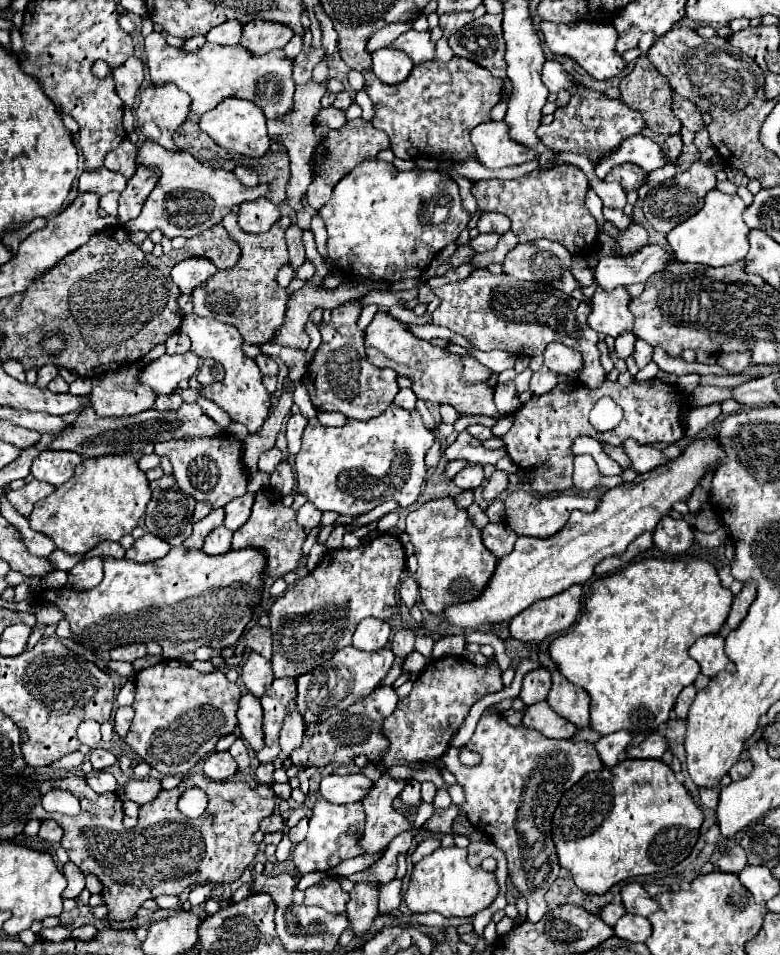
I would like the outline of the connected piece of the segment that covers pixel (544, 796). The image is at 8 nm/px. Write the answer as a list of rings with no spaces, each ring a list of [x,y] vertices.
[[[489,709],[483,711],[467,747],[481,755],[477,767],[463,767],[457,759],[455,747],[449,747],[447,755],[441,759],[463,787],[465,803],[435,809],[431,819],[421,825],[421,831],[451,834],[455,817],[465,813],[471,825],[487,835],[507,855],[509,875],[529,903],[527,919],[537,923],[549,911],[545,893],[561,869],[551,833],[553,811],[563,793],[569,791],[585,773],[601,771],[603,761],[599,759],[595,745],[589,741],[549,739],[537,729],[513,727],[501,715],[489,713]]]

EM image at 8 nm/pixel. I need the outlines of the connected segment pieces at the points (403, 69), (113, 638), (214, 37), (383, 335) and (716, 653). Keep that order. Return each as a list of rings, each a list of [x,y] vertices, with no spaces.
[[[385,47],[385,49],[377,49],[373,53],[373,73],[389,85],[401,83],[409,77],[413,69],[413,61],[395,47]]]
[[[173,547],[163,559],[153,563],[135,563],[131,559],[107,557],[105,577],[99,587],[91,591],[75,591],[67,587],[47,589],[41,593],[41,599],[57,605],[65,613],[75,639],[91,651],[107,653],[119,645],[155,641],[163,647],[165,659],[177,659],[181,653],[195,651],[203,645],[211,649],[225,649],[239,641],[255,613],[255,607],[261,603],[265,567],[267,557],[255,547],[229,549],[223,555],[207,555],[201,549],[187,551],[185,547]]]
[[[227,21],[207,33],[207,41],[217,45],[237,45],[241,39],[243,25],[239,21]]]
[[[377,311],[375,319],[365,329],[365,349],[367,357],[377,367],[391,367],[399,375],[409,377],[415,387],[415,395],[423,401],[435,401],[435,403],[449,403],[455,407],[461,415],[485,415],[493,419],[501,419],[501,415],[493,403],[493,387],[489,385],[489,371],[485,365],[481,365],[471,355],[455,355],[447,349],[439,349],[431,345],[429,341],[423,341],[415,337],[407,325],[393,319],[387,311]]]
[[[707,635],[693,643],[689,655],[701,665],[701,673],[705,677],[715,677],[721,671],[735,673],[735,665],[727,659],[723,651],[723,635]]]

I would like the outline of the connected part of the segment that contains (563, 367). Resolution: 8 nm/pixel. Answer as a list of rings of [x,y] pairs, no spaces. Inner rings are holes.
[[[551,343],[545,349],[545,365],[551,371],[557,371],[559,375],[567,375],[567,373],[577,373],[583,367],[583,359],[579,355],[579,351],[565,347],[563,343]]]

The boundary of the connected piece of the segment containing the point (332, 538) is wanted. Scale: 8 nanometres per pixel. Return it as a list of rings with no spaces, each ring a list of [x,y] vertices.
[[[336,525],[331,535],[329,536],[326,547],[329,551],[337,550],[343,546],[343,536],[345,534],[345,528],[343,525]]]

